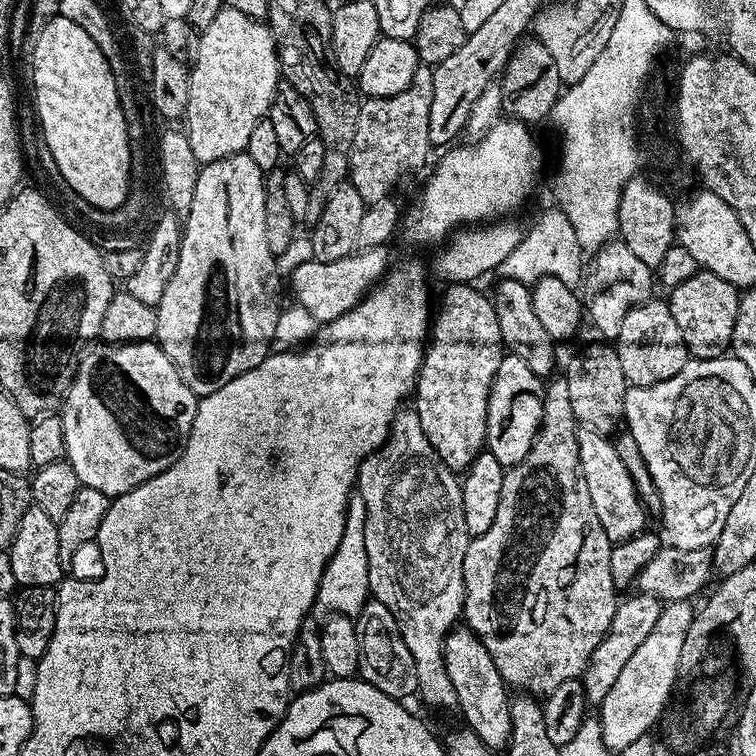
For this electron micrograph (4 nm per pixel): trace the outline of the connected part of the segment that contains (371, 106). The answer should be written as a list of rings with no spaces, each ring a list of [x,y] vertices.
[[[420,67],[414,82],[402,94],[368,98],[361,103],[358,126],[354,126],[354,146],[348,152],[350,182],[362,194],[365,205],[389,199],[396,183],[407,172],[420,168],[428,160],[430,142],[430,102],[434,98],[432,68]]]

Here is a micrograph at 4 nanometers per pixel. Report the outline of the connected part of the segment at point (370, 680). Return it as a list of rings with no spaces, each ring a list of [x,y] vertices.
[[[369,599],[364,605],[360,633],[360,671],[359,679],[365,680],[370,686],[382,690],[390,698],[401,702],[407,701],[407,696],[415,697],[418,686],[418,670],[414,670],[414,658],[410,649],[398,630],[398,622],[394,622],[394,614],[382,606],[382,602]]]

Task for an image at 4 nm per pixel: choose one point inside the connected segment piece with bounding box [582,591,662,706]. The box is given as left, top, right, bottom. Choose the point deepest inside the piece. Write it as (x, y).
(634, 618)

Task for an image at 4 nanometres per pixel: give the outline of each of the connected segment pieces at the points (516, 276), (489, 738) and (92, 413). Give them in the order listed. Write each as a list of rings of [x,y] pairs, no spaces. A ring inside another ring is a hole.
[[[558,206],[551,207],[539,216],[532,230],[530,228],[525,231],[513,253],[499,264],[496,272],[501,279],[508,278],[531,286],[542,277],[556,277],[571,288],[581,285],[584,278],[584,253],[578,241],[577,230],[564,211]]]
[[[460,626],[444,639],[444,661],[450,682],[454,682],[456,708],[464,715],[463,723],[472,728],[474,734],[486,742],[486,746],[497,750],[507,749],[512,733],[510,692],[502,674],[498,674],[498,666],[494,666],[490,650],[486,650],[486,646],[469,628]]]
[[[97,343],[79,357],[76,376],[62,405],[67,462],[74,466],[74,474],[78,474],[83,487],[102,490],[102,494],[110,498],[122,496],[162,474],[162,470],[179,458],[194,426],[197,403],[198,398],[178,374],[176,361],[171,360],[158,343]]]

